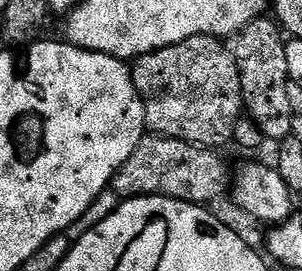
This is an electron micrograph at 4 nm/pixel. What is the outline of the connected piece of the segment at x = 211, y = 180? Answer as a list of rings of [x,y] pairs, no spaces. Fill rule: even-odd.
[[[158,134],[144,135],[143,140],[129,154],[129,162],[117,170],[113,181],[113,192],[119,198],[133,196],[168,196],[174,200],[184,200],[190,204],[210,205],[210,200],[218,198],[229,188],[229,168],[213,148],[201,148],[184,140]]]

